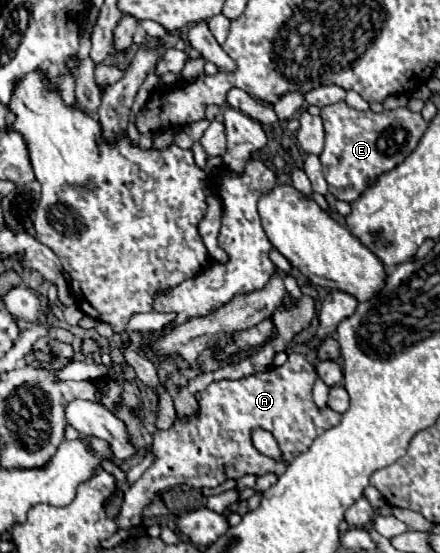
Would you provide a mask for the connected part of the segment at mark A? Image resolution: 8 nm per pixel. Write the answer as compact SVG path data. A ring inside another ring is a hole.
M289 354L283 366L275 366L267 372L255 372L239 380L219 380L197 392L199 414L187 420L175 420L173 428L157 430L153 436L153 456L155 462L149 466L143 476L125 492L121 512L117 516L119 528L133 528L141 524L141 514L151 500L177 484L187 484L193 488L215 488L225 480L241 478L245 474L263 476L273 472L281 476L287 466L307 448L313 440L323 434L327 428L339 424L341 414L331 408L317 408L311 396L313 382L317 380L315 366L305 360L301 354ZM253 430L269 430L279 450L283 452L283 462L273 460L261 454L253 442Z

